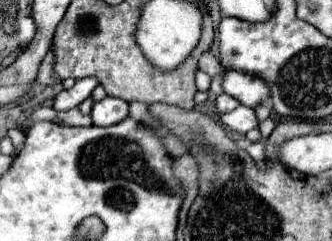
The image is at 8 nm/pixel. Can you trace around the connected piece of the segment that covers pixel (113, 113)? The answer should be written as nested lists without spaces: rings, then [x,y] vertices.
[[[104,97],[92,107],[94,125],[116,125],[128,117],[128,103],[116,97]]]

